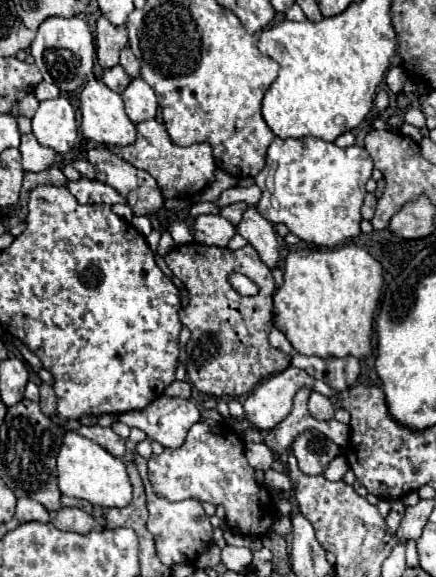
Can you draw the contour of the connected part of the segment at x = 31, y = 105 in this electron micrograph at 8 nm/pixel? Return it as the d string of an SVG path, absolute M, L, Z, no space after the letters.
M30 92L30 94L26 94L20 102L18 102L18 108L20 108L20 114L22 116L28 116L28 118L32 118L34 114L36 114L36 110L38 110L38 98Z

